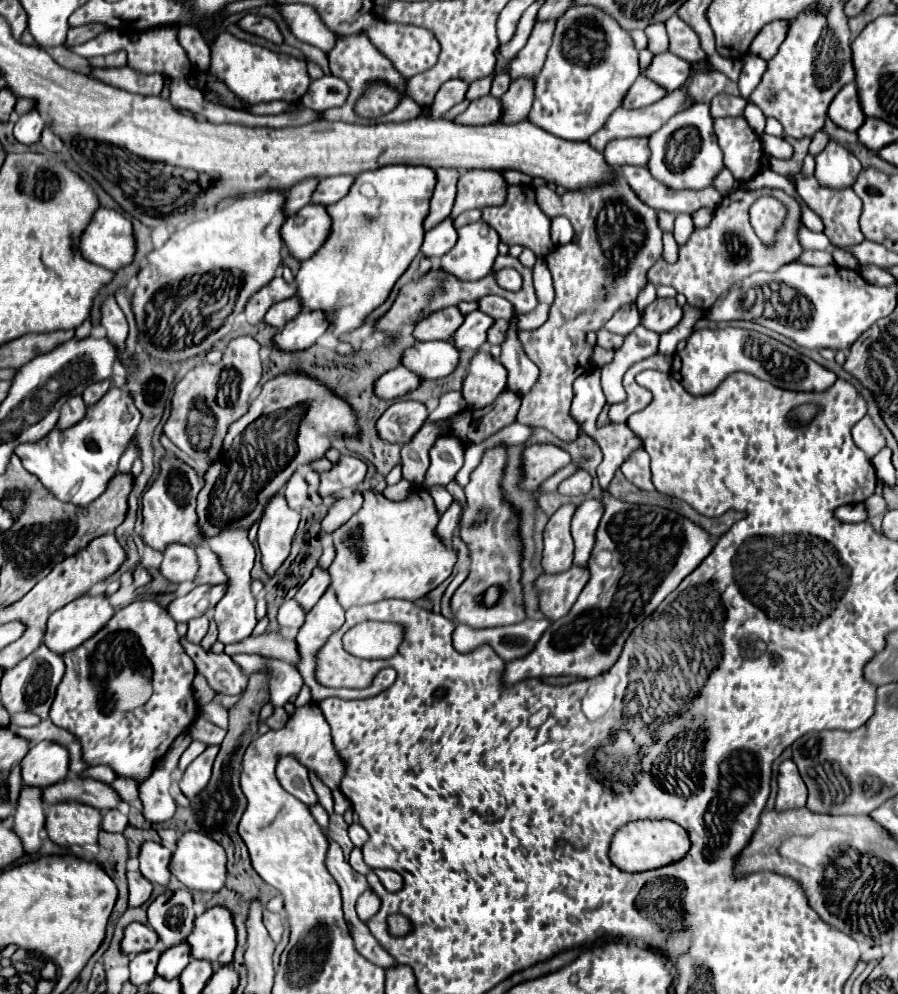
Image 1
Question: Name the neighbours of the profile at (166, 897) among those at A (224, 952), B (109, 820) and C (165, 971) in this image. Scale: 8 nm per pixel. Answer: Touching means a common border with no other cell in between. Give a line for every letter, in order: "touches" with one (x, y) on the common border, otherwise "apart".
A: touches (192, 928)
B: apart
C: touches (176, 943)

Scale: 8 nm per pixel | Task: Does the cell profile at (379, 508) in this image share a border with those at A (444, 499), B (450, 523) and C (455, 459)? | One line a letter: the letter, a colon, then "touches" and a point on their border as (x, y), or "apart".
A: touches (434, 504)
B: touches (437, 536)
C: touches (425, 490)

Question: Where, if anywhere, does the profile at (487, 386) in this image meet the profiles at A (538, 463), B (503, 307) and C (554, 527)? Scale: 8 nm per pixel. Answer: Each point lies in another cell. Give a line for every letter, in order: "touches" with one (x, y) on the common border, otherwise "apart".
A: apart
B: apart
C: apart

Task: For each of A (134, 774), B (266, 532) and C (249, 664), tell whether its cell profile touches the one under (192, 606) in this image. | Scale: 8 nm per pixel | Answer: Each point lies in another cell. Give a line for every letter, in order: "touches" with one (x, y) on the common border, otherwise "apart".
A: touches (170, 615)
B: apart
C: apart

